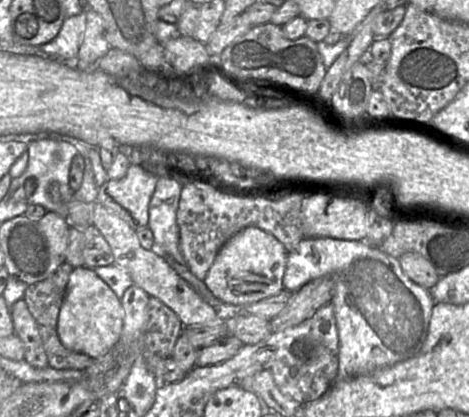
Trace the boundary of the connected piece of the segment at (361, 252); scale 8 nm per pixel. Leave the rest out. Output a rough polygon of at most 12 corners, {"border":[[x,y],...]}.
{"border":[[304,238],[283,290],[334,276],[336,380],[421,349],[435,302],[367,241]]}

